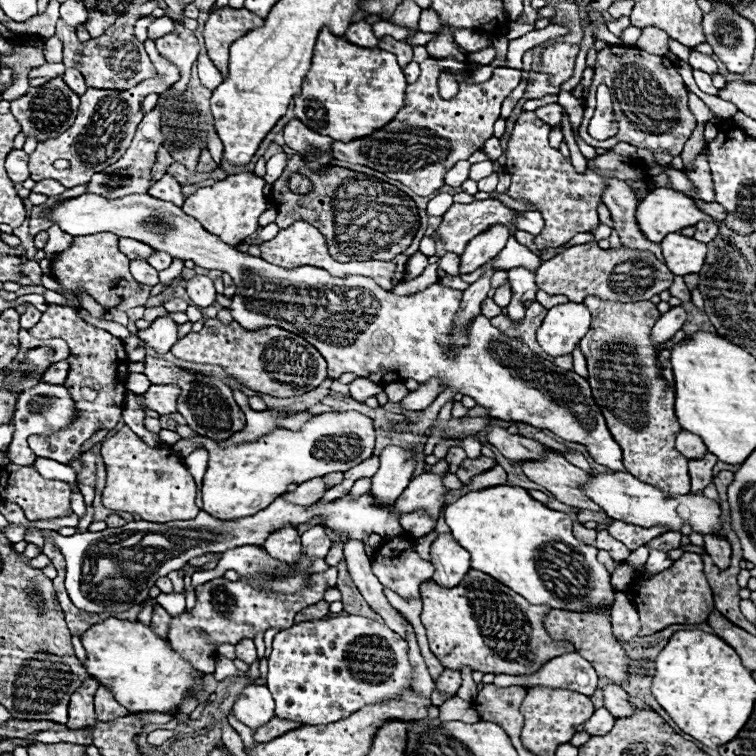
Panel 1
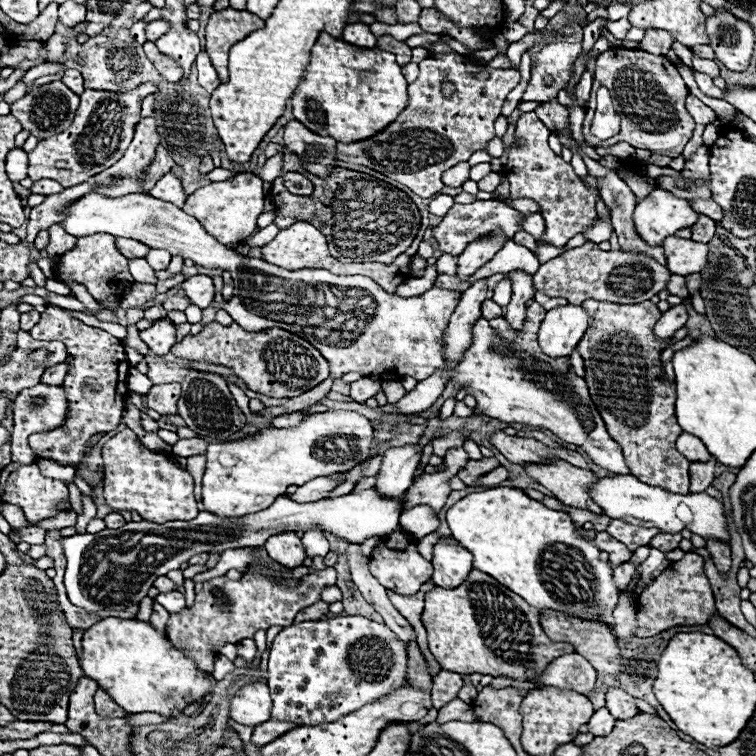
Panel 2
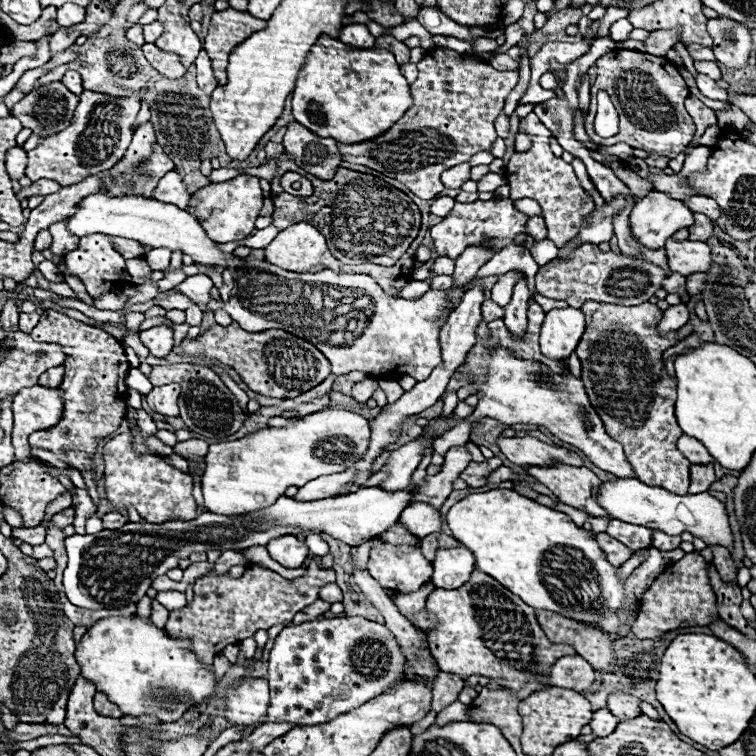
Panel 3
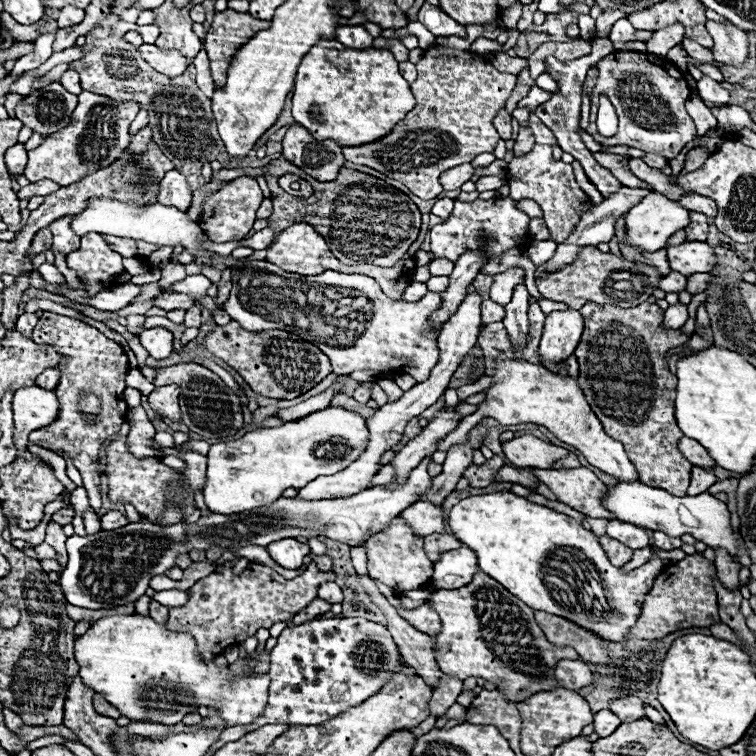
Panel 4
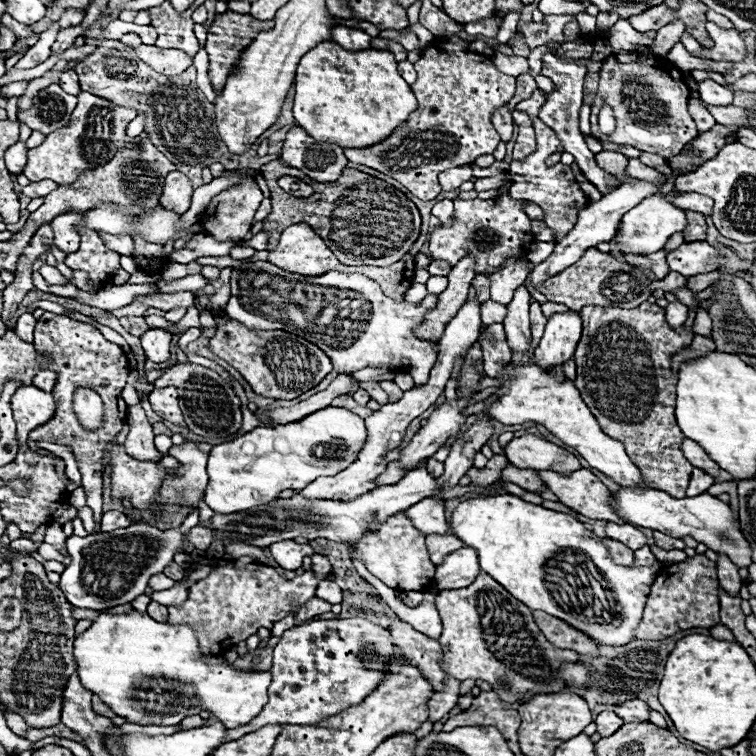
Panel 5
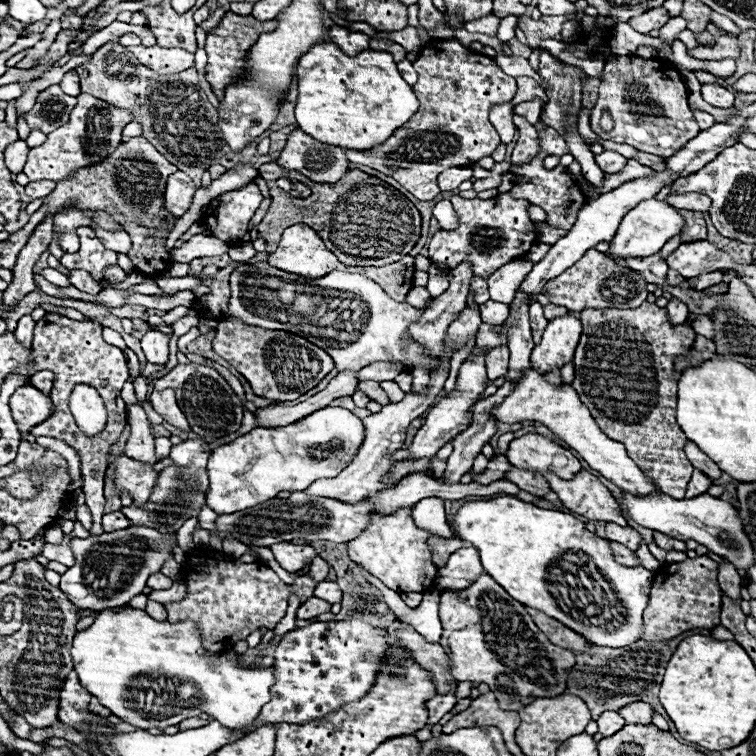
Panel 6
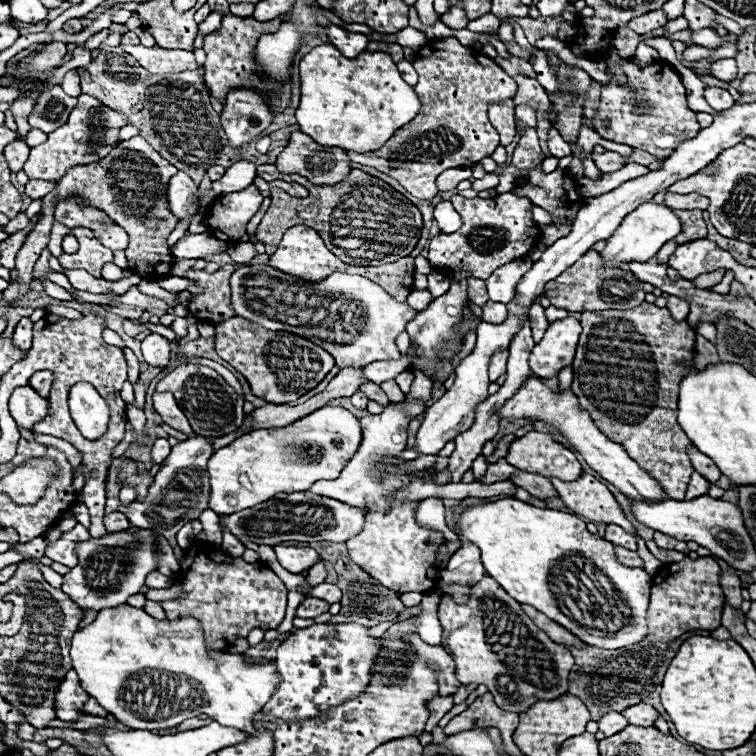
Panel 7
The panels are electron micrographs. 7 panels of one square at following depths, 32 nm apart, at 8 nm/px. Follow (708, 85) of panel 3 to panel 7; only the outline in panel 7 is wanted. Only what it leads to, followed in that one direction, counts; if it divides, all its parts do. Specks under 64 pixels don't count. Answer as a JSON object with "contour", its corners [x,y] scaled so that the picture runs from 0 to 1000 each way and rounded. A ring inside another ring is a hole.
{"contour":[[[934,114],[931,116],[931,130],[944,146],[963,146],[971,140],[971,130],[966,127],[963,119],[947,116],[947,114]]]}

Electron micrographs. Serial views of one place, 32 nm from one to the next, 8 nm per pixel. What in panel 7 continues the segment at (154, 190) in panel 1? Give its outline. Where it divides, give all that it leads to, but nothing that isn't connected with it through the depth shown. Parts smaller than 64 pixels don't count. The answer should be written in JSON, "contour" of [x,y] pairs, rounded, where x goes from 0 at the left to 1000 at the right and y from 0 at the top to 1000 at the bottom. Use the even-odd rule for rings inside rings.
{"contour":[[[235,228],[222,241],[222,275],[230,280],[230,286],[243,288],[257,278],[262,246],[254,241],[254,235],[243,228]]]}

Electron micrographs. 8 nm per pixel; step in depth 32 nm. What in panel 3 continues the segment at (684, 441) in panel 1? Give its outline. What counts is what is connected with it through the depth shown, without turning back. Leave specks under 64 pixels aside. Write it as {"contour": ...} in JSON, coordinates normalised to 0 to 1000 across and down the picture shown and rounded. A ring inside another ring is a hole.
{"contour":[[[902,574],[902,577],[897,579],[894,590],[897,590],[897,595],[899,595],[915,614],[937,614],[937,611],[944,608],[944,606],[934,598],[931,587],[923,585],[923,582],[918,582],[915,577]]]}

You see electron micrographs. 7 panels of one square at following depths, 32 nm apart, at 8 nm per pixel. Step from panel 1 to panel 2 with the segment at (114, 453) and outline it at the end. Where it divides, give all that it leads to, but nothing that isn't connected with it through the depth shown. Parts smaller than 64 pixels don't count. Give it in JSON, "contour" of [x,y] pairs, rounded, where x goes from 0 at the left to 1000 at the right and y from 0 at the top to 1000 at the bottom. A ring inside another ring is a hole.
{"contour":[[[161,569],[135,590],[138,606],[138,661],[153,677],[183,677],[190,688],[217,693],[225,688],[254,688],[262,680],[257,659],[257,635],[238,619],[228,601],[193,593],[175,569]]]}

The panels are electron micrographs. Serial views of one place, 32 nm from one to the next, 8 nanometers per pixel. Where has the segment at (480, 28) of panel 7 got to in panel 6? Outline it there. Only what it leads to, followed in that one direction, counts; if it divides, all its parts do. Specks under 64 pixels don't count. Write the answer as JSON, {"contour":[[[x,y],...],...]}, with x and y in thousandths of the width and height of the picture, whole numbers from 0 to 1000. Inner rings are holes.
{"contour":[[[647,19],[632,26],[618,29],[615,38],[623,44],[638,44],[647,48],[656,48],[663,25],[653,19]]]}

